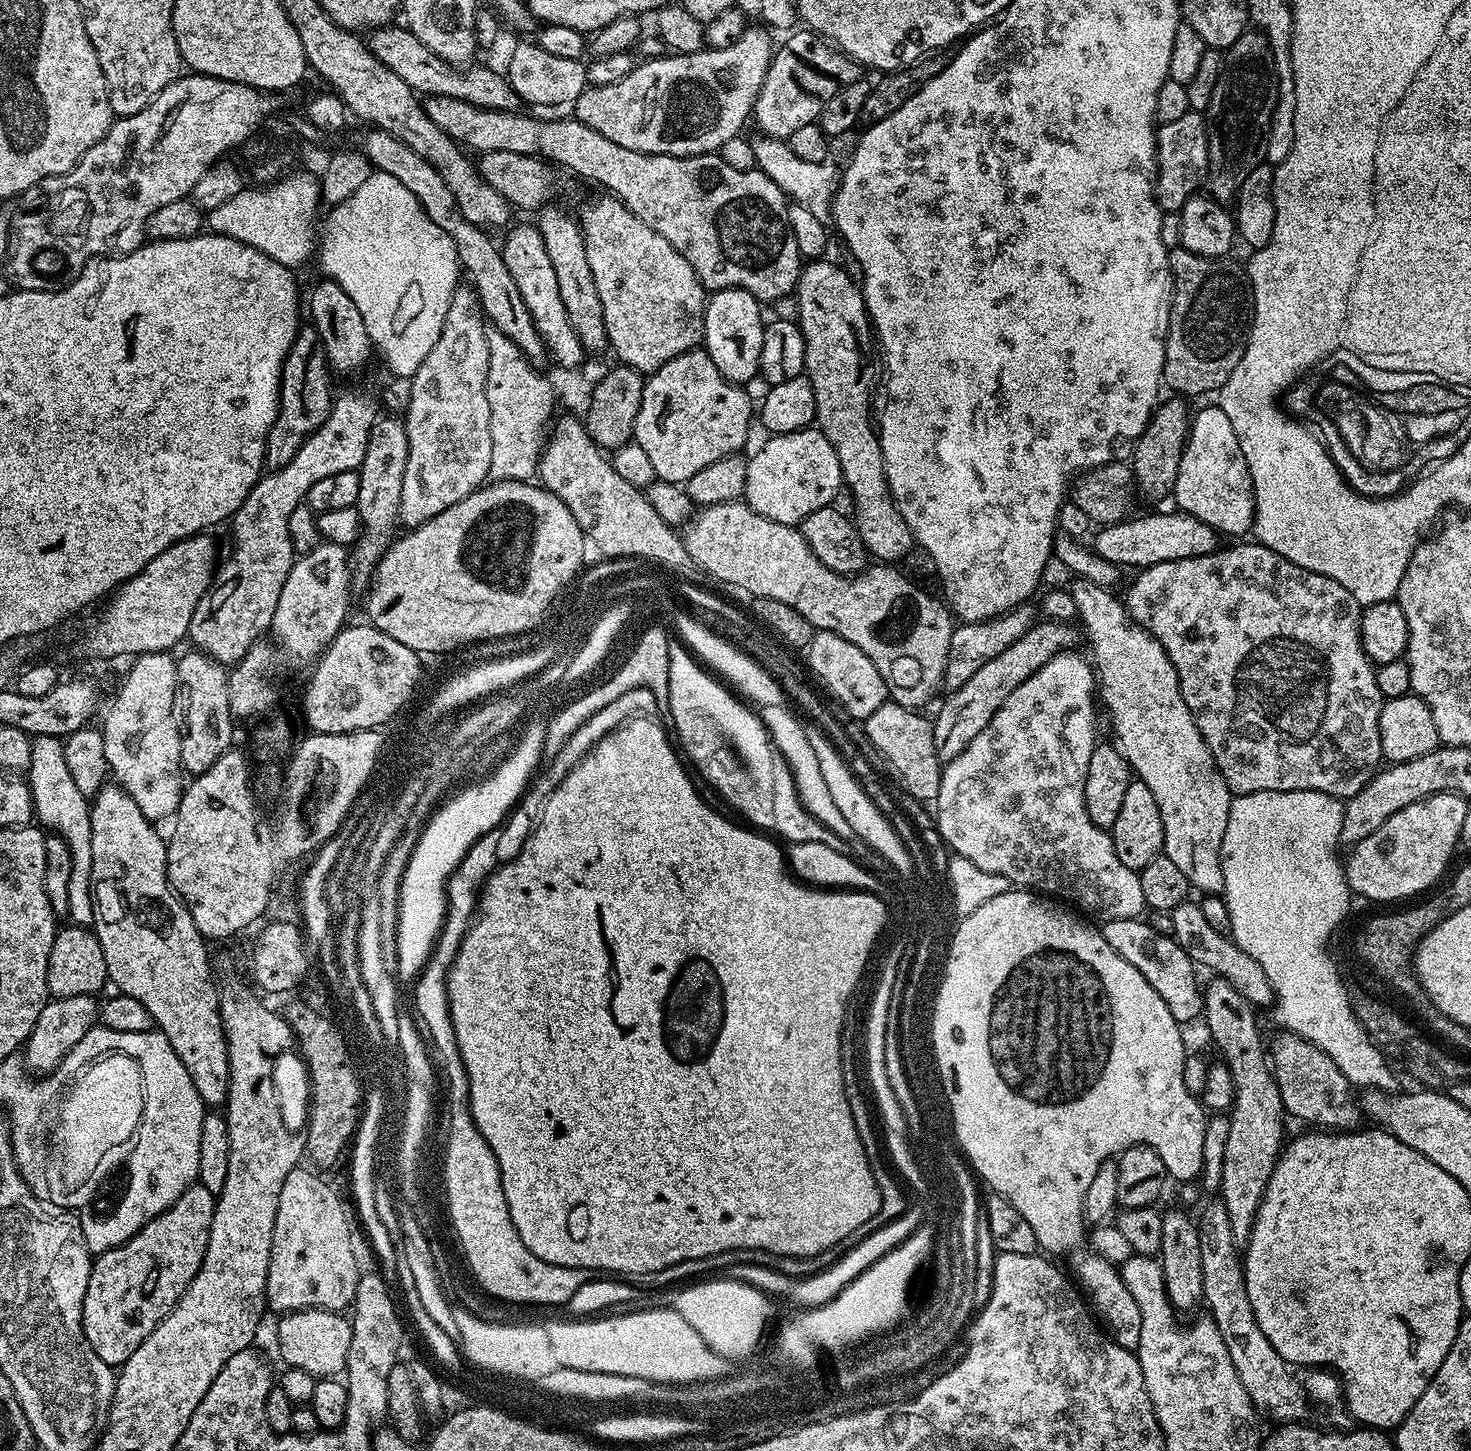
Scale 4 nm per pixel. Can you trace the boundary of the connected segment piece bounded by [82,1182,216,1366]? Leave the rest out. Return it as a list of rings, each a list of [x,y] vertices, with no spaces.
[[[199,1182],[192,1185],[168,1207],[167,1212],[158,1214],[147,1220],[122,1246],[105,1248],[93,1259],[90,1282],[86,1286],[86,1298],[82,1310],[84,1337],[90,1342],[94,1354],[102,1358],[102,1362],[119,1366],[146,1342],[146,1338],[170,1314],[170,1310],[182,1298],[186,1286],[198,1274],[202,1266],[202,1258],[206,1254],[206,1246],[210,1238],[210,1222],[214,1218],[216,1196],[206,1190]]]

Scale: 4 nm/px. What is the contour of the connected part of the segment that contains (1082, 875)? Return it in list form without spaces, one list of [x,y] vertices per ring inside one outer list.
[[[1076,650],[1060,652],[1046,666],[1030,674],[1002,702],[986,730],[958,758],[943,765],[942,782],[934,802],[936,828],[955,855],[970,858],[978,870],[1006,878],[1009,885],[1035,890],[1061,901],[1069,900],[1064,902],[1081,913],[1089,912],[1084,913],[1089,917],[1100,916],[1101,921],[1134,920],[1146,908],[1140,873],[1130,870],[1130,866],[1122,866],[1118,854],[1114,854],[1111,835],[1094,826],[1090,814],[1086,814],[1086,766],[1090,766],[1090,754],[1098,743],[1096,704],[1092,701],[1098,677],[1089,657],[1078,653]]]

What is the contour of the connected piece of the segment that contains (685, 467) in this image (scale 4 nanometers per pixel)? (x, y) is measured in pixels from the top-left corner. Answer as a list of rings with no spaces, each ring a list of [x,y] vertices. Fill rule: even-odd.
[[[693,350],[691,352],[687,352],[686,354],[678,354],[678,358],[676,360],[671,360],[670,362],[666,362],[666,366],[662,366],[654,373],[651,373],[645,379],[644,382],[644,401],[642,402],[642,406],[638,410],[638,418],[636,419],[636,435],[634,437],[634,442],[638,446],[642,446],[646,450],[646,455],[650,457],[650,462],[654,462],[654,470],[657,472],[659,479],[662,480],[671,480],[673,482],[686,482],[690,478],[694,478],[694,474],[698,474],[698,470],[706,470],[706,466],[710,462],[718,462],[718,458],[722,458],[723,456],[734,456],[737,455],[741,451],[740,447],[743,446],[748,440],[748,396],[742,390],[741,385],[739,384],[729,384],[725,381],[724,377],[717,373],[716,367],[714,366],[714,362],[708,358],[707,351],[704,350]]]

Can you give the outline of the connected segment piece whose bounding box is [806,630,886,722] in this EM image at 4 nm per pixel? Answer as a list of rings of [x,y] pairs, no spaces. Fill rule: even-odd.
[[[813,631],[812,640],[806,649],[808,664],[812,667],[812,672],[832,691],[832,696],[848,711],[847,715],[853,720],[863,721],[878,706],[886,702],[886,689],[882,674],[878,674],[878,666],[854,646],[854,642],[846,642],[833,632]]]

